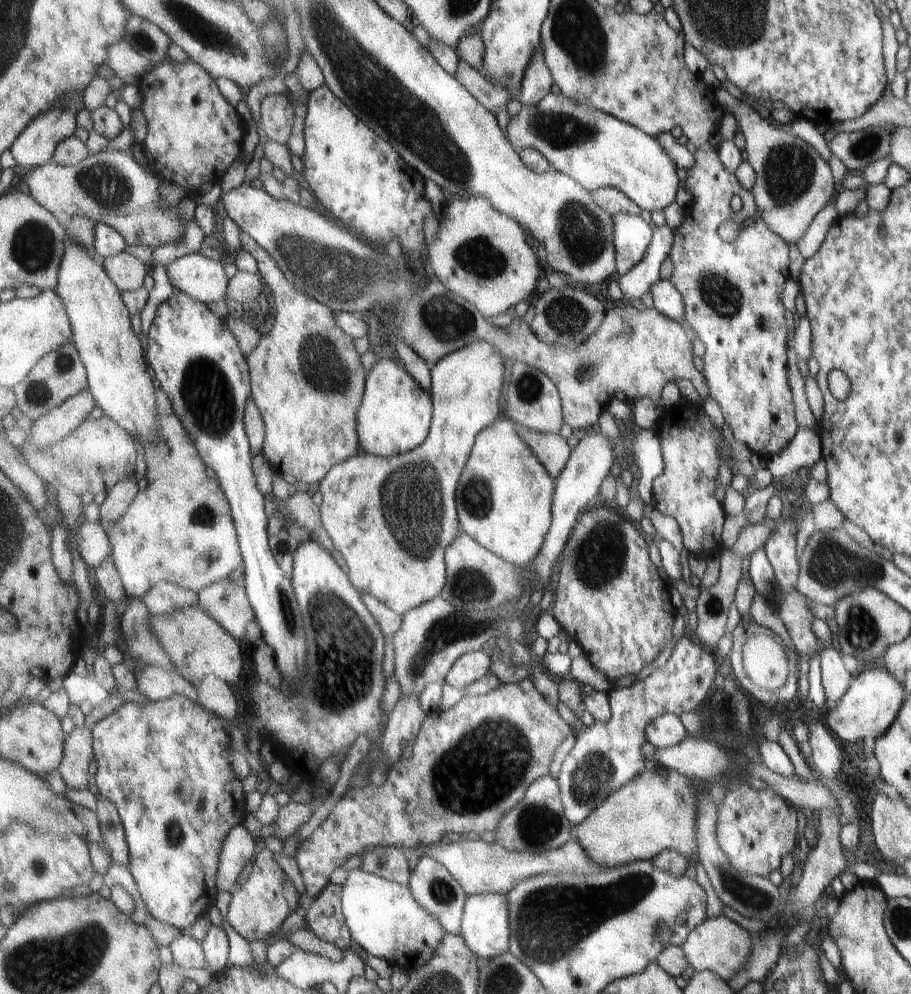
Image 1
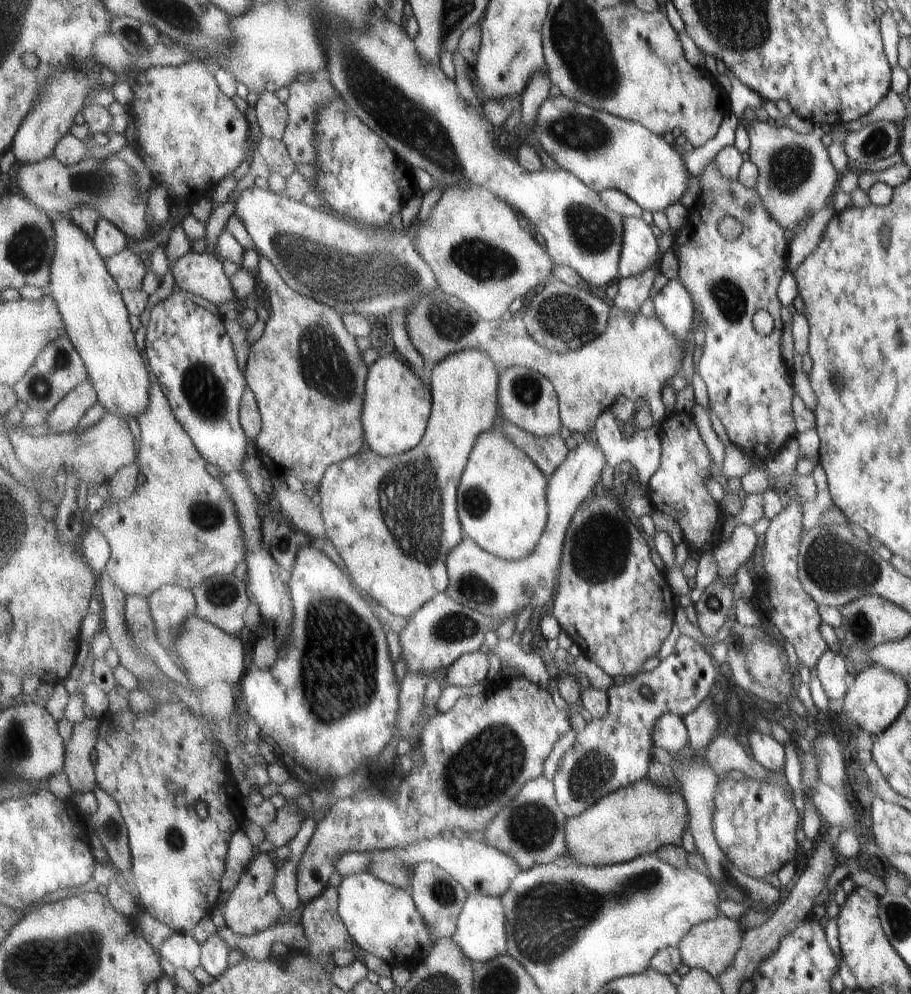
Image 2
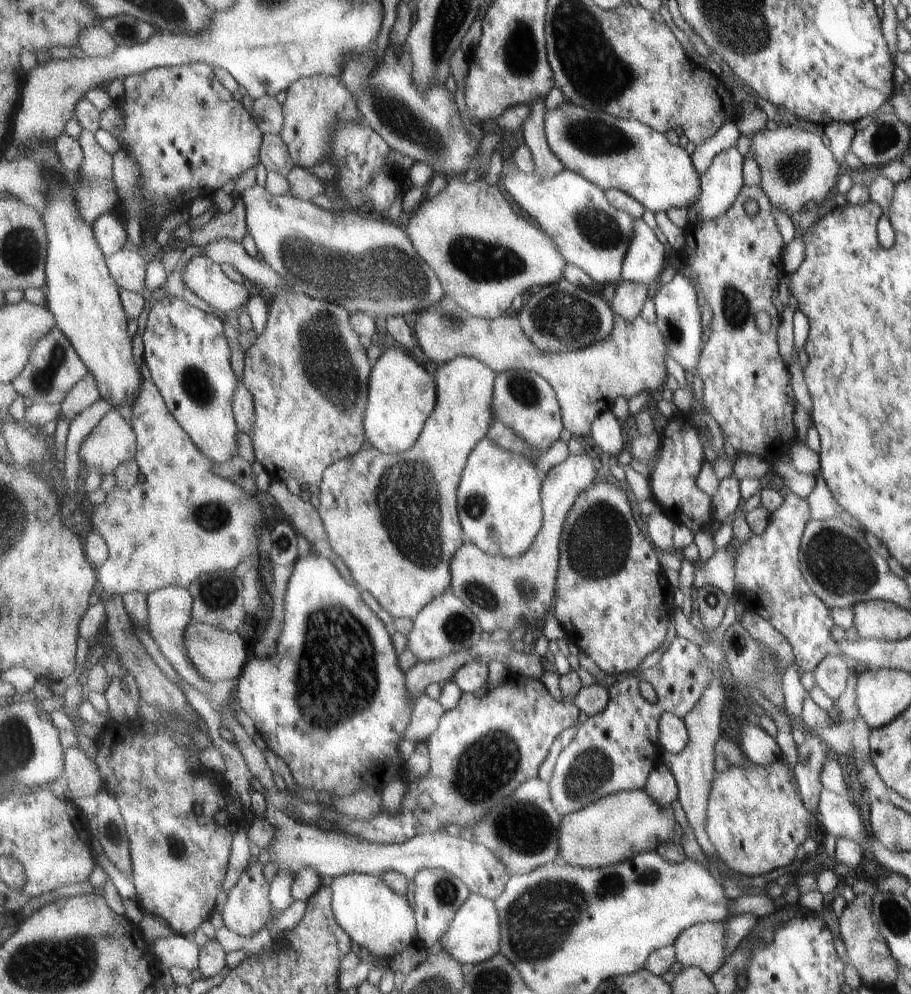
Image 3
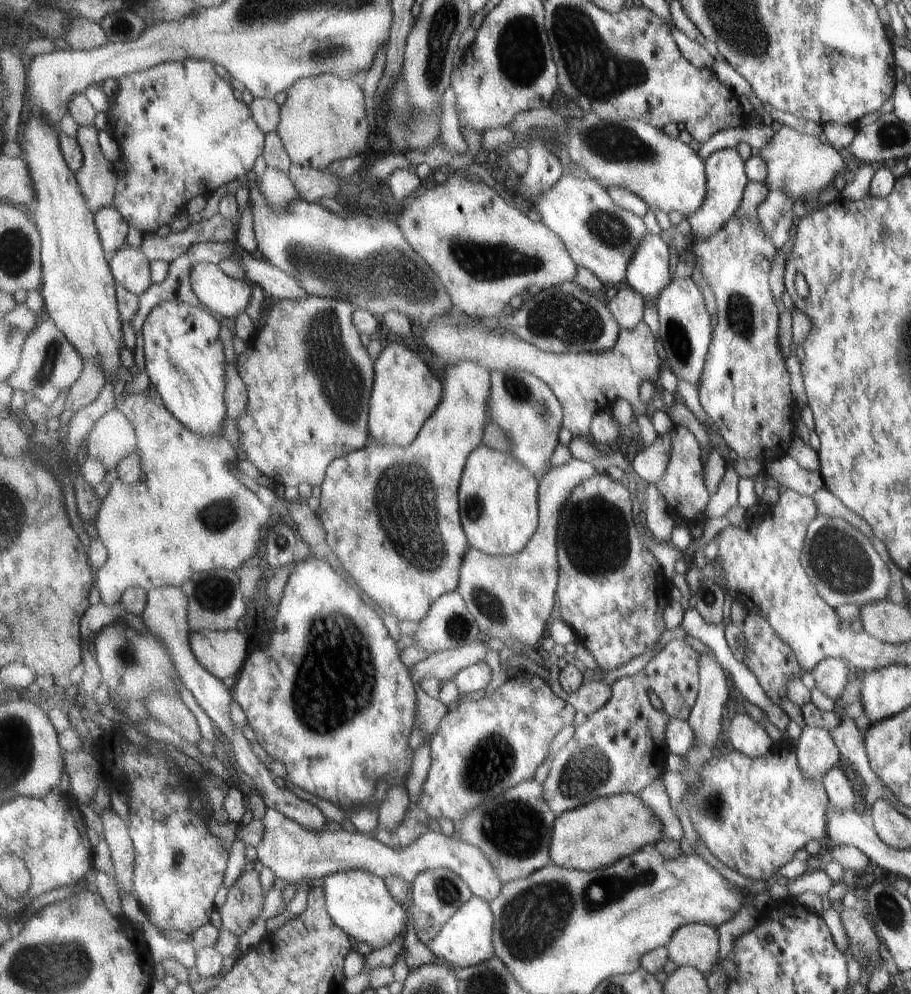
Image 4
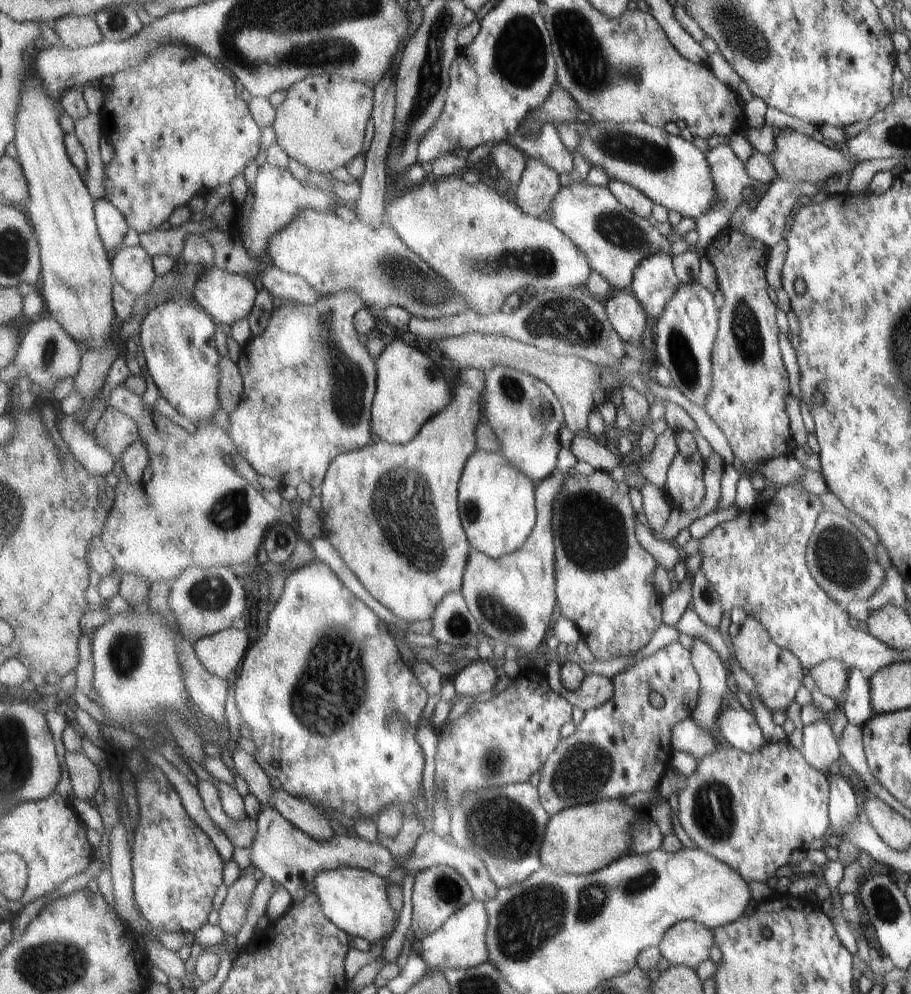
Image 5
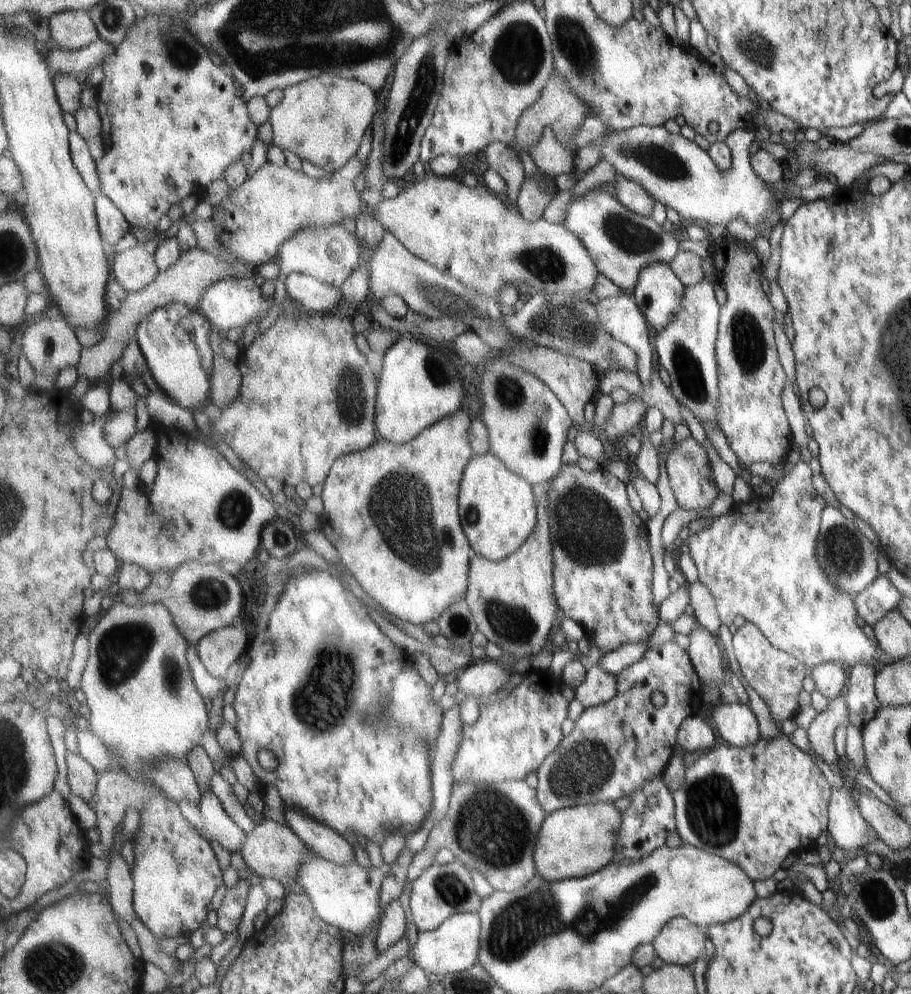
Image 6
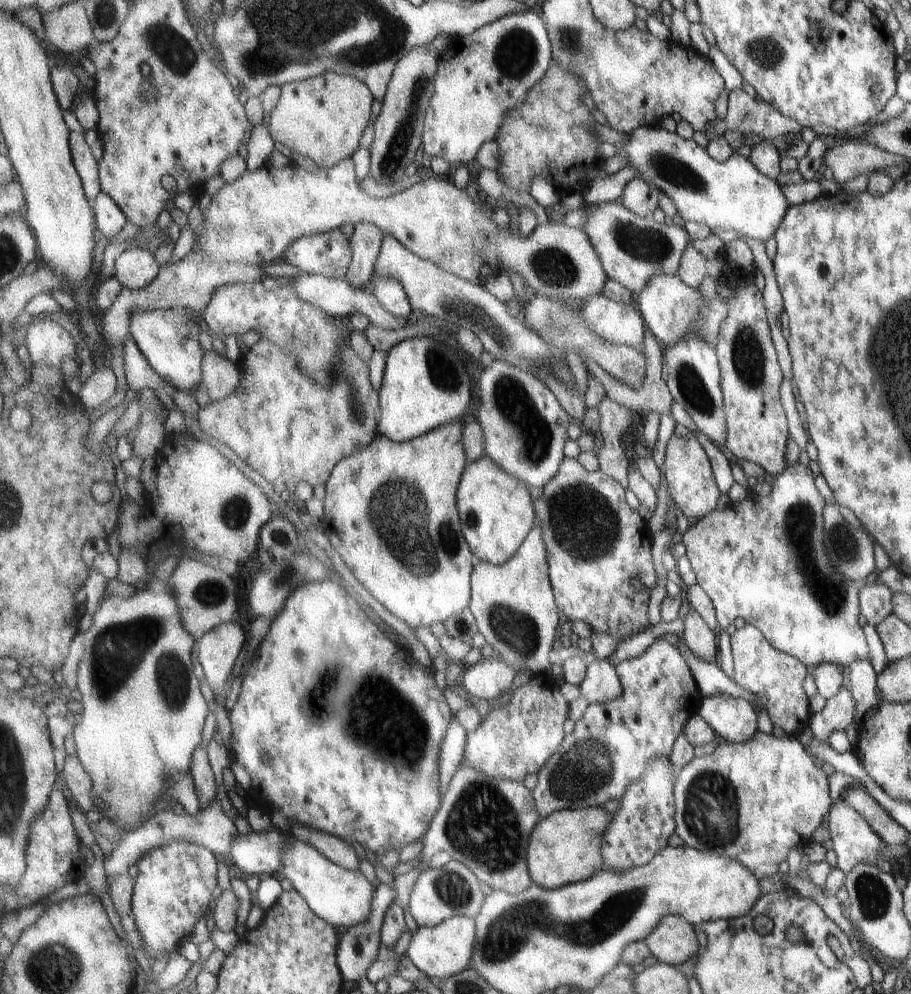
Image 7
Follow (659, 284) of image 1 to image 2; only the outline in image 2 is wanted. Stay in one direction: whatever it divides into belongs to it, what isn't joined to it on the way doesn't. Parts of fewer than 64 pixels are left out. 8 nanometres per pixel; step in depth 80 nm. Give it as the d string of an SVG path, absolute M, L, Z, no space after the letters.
M669 280L654 300L655 316L677 336L684 346L685 338L691 334L695 320L694 300L686 286L679 280Z

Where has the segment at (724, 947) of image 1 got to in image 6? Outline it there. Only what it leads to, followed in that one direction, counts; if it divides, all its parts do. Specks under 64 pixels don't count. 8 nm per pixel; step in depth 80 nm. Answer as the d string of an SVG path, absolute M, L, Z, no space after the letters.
M679 917L664 926L653 945L664 962L691 966L697 959L706 958L703 931L692 921Z

